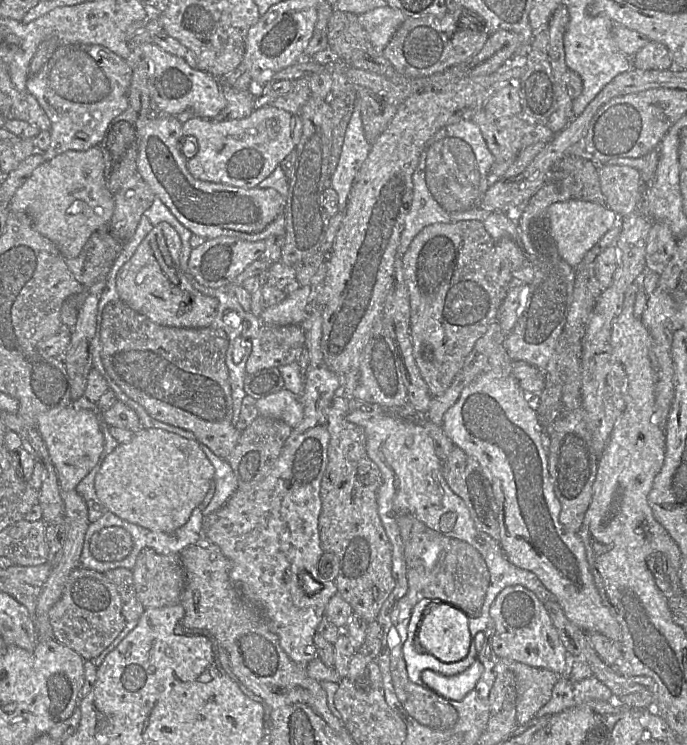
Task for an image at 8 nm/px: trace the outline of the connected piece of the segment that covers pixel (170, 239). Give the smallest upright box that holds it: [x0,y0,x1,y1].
[117,222,218,329]

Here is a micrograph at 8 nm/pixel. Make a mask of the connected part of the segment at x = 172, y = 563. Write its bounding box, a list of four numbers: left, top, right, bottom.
[132,548,185,608]

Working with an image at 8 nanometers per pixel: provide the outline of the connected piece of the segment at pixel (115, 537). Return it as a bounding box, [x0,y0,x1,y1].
[91,526,132,561]

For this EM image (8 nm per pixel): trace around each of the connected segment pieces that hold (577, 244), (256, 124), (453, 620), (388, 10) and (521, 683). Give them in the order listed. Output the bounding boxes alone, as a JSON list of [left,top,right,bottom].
[[548,199,620,268],[181,106,302,189],[414,602,472,663],[358,5,406,50],[512,662,559,725]]

